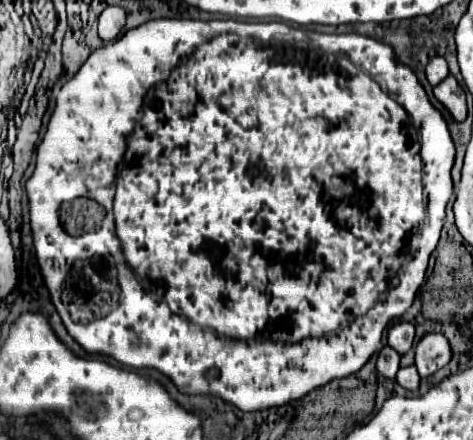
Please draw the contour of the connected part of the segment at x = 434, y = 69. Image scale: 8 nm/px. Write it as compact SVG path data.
M434 58L428 66L426 66L426 78L432 86L440 84L444 78L448 76L448 64L444 58Z

